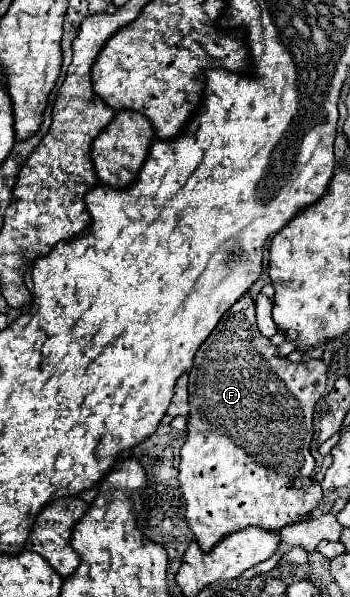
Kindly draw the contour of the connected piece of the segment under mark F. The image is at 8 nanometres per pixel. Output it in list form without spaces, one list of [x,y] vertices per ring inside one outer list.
[[[249,291],[219,319],[217,327],[213,333],[205,339],[205,343],[199,347],[195,355],[193,369],[189,371],[189,405],[191,411],[187,415],[187,439],[181,447],[181,463],[179,463],[179,483],[181,491],[187,503],[185,519],[189,529],[193,531],[199,547],[203,551],[211,551],[211,547],[225,537],[225,533],[243,529],[247,525],[259,525],[263,529],[281,529],[289,523],[299,521],[303,515],[307,515],[311,509],[317,507],[317,503],[323,497],[323,489],[319,481],[313,481],[311,473],[315,469],[315,459],[311,455],[311,441],[313,441],[313,413],[317,401],[325,395],[325,385],[327,385],[327,367],[321,359],[311,359],[311,361],[301,361],[301,363],[291,363],[287,357],[277,355],[277,345],[271,343],[271,339],[263,337],[261,331],[257,329],[255,323],[255,301],[251,299]]]

